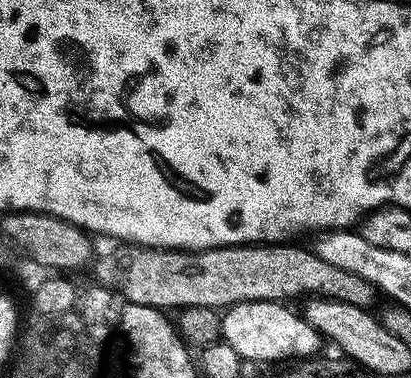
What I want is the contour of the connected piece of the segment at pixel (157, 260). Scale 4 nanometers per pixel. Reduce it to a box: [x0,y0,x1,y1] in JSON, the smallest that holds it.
[91,244,381,312]

